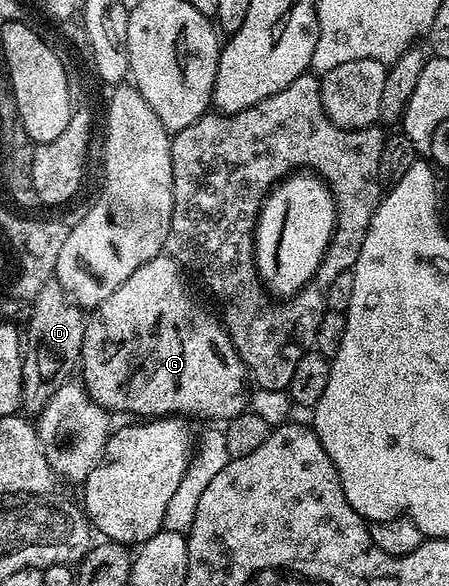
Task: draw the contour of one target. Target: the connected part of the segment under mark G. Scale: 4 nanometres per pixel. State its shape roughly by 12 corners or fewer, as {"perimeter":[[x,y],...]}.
{"perimeter":[[167,254],[88,321],[110,414],[228,422],[247,369]]}

